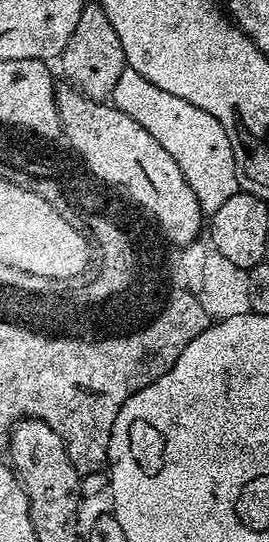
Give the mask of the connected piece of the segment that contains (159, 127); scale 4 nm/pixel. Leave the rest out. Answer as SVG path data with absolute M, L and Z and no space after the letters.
M126 68L119 76L118 83L112 91L111 102L117 109L127 112L137 123L143 124L143 128L147 128L147 132L151 133L155 140L159 140L159 144L163 144L167 152L171 152L171 158L179 165L187 184L191 184L202 208L212 207L218 199L228 195L231 188L237 186L239 171L233 155L233 145L219 120L215 120L215 116L204 114L199 108L195 108L195 104L184 102L179 96L171 96L130 68Z

